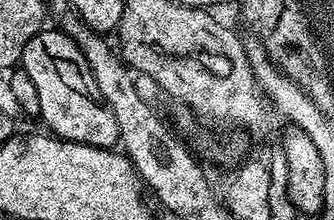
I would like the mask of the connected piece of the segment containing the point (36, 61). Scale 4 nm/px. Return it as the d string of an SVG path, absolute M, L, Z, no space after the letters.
M48 27L35 33L30 43L26 43L20 65L22 71L34 79L40 104L38 117L48 124L49 134L62 141L93 145L99 149L112 149L119 142L118 119L114 119L114 111L110 111L106 99L102 99L90 63L86 63L82 51L59 28Z

